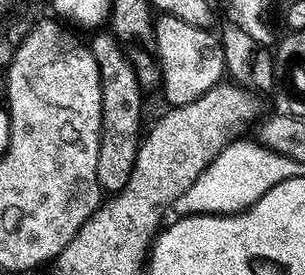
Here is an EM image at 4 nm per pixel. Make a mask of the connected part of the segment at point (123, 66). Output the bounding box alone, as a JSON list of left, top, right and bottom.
[90,31,141,191]

